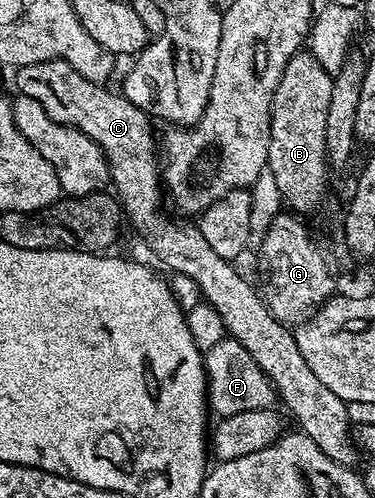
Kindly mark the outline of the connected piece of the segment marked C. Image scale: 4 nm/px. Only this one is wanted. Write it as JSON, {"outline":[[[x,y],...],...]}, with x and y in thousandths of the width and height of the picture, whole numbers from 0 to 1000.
{"outline":[[[115,122],[109,127],[83,127],[80,131],[53,133],[53,137],[43,141],[43,147],[43,185],[53,189],[53,193],[93,199],[93,207],[104,207],[104,215],[115,215],[115,223],[125,223],[125,231],[136,231],[136,239],[147,239],[147,247],[168,247],[171,251],[187,251],[211,263],[221,263],[221,271],[232,271],[245,279],[251,287],[259,289],[261,295],[269,297],[275,311],[291,329],[291,361],[296,365],[299,378],[307,382],[307,394],[312,402],[323,406],[323,418],[328,422],[331,434],[339,438],[341,450],[347,444],[347,448],[355,450],[360,458],[365,458],[368,472],[376,474],[392,490],[397,490],[400,504],[408,506],[411,512],[419,514],[421,520],[443,532],[443,542],[459,544],[464,548],[485,548],[488,552],[501,552],[507,560],[520,560],[520,568],[531,568],[531,584],[536,586],[539,598],[544,598],[544,602],[555,606],[557,612],[584,629],[584,633],[592,635],[592,649],[600,651],[603,671],[608,671],[613,677],[624,677],[627,683],[632,683],[637,689],[648,689],[648,697],[659,697],[659,705],[669,705],[669,717],[680,721],[685,729],[691,729],[691,737],[712,753],[712,761],[717,767],[723,767],[723,771],[728,771],[728,779],[733,783],[736,795],[744,799],[744,805],[752,805],[752,809],[760,811],[765,819],[771,819],[773,829],[781,833],[784,841],[792,843],[789,859],[800,863],[800,867],[821,873],[827,882],[832,882],[832,886],[840,890],[840,898],[851,898],[851,906],[861,906],[861,914],[872,914],[877,920],[883,920],[883,924],[904,928],[907,934],[923,938],[939,936],[944,932],[939,926],[947,924],[949,918],[955,924],[957,904],[947,892],[947,878],[936,867],[936,861],[931,869],[931,827],[936,827],[933,815],[915,801],[904,801],[904,795],[893,793],[891,787],[880,783],[880,779],[867,777],[859,763],[853,763],[848,755],[840,753],[840,747],[829,745],[829,741],[821,737],[816,723],[808,721],[805,707],[797,705],[797,695],[789,689],[789,681],[784,677],[784,663],[773,659],[768,651],[760,651],[757,647],[744,645],[728,637],[725,624],[717,622],[717,614],[712,614],[709,606],[701,602],[699,590],[693,586],[685,590],[683,584],[675,582],[672,576],[664,574],[661,568],[653,566],[637,550],[632,550],[629,538],[635,534],[624,530],[624,526],[595,520],[584,512],[573,512],[573,502],[565,500],[557,490],[552,490],[552,480],[541,480],[533,458],[528,458],[523,450],[469,452],[469,448],[461,446],[459,440],[451,438],[435,422],[429,422],[429,396],[435,404],[435,339],[424,329],[424,283],[421,277],[419,283],[413,277],[408,277],[411,245],[403,241],[397,229],[389,227],[387,221],[371,217],[371,213],[360,207],[341,203],[339,197],[320,185],[299,187],[299,183],[291,181],[291,175],[283,175],[280,171],[259,171],[243,159],[221,159],[221,151],[211,151],[211,143],[200,143],[200,135],[189,135],[173,122]]]}

